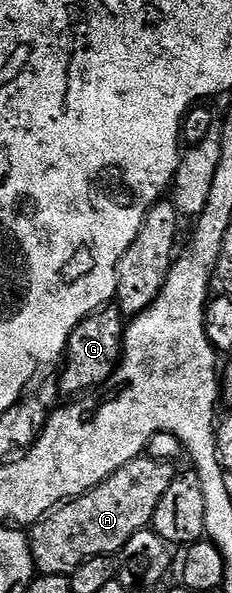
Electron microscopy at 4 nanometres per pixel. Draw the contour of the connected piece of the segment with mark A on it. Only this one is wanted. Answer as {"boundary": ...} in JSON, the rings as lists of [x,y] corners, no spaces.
{"boundary":[[[144,455],[113,471],[109,479],[85,495],[52,509],[29,529],[36,570],[42,575],[70,575],[85,559],[118,554],[133,535],[154,522],[157,503],[161,503],[161,495],[169,491],[169,483],[173,483],[176,472],[172,462],[155,461]]]}

